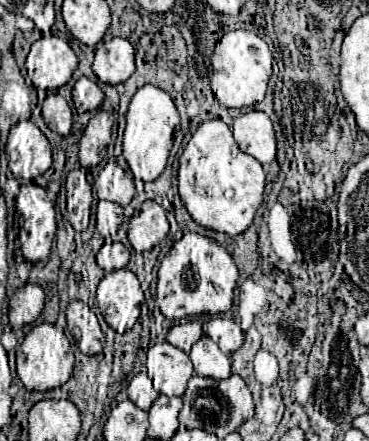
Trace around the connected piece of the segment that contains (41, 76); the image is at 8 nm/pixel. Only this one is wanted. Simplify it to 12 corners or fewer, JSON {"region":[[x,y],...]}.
{"region":[[41,33],[27,56],[37,90],[57,90],[77,70],[63,38]]}

